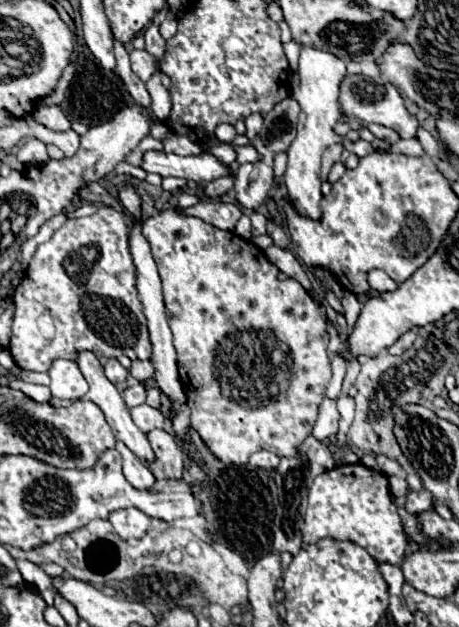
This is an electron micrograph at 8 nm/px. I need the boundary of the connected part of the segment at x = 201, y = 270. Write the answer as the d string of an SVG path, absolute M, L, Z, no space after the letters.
M177 208L147 218L143 236L151 246L163 282L179 376L187 392L187 404L191 404L191 426L225 464L247 464L249 456L261 448L277 456L293 456L313 430L317 408L331 380L331 362L325 350L327 322L319 306L297 280L279 280L277 266L251 240L219 230Z

